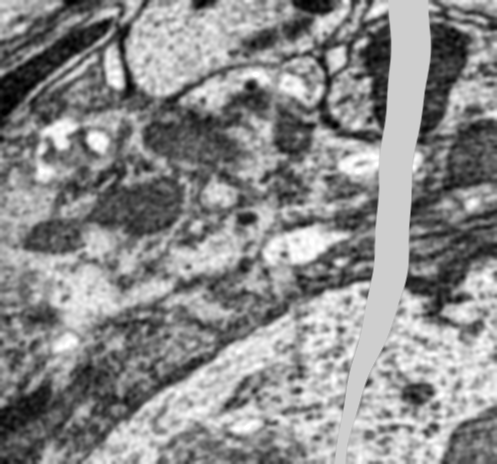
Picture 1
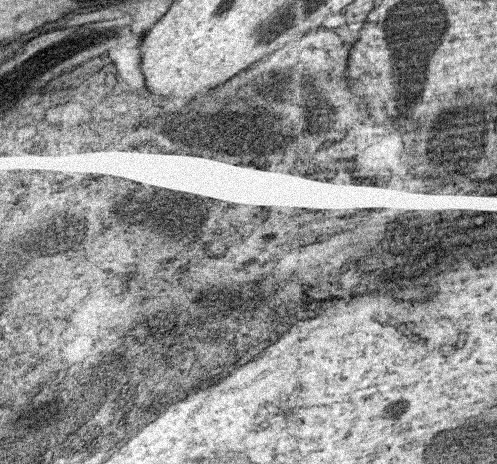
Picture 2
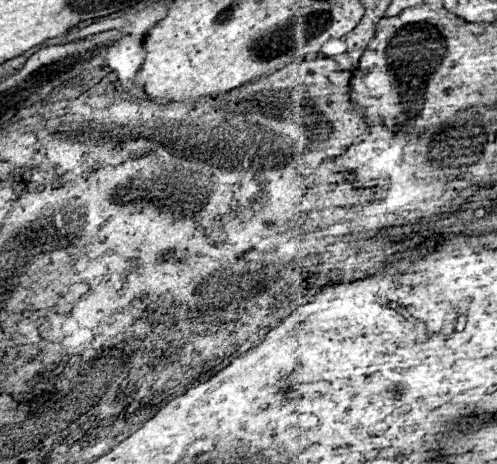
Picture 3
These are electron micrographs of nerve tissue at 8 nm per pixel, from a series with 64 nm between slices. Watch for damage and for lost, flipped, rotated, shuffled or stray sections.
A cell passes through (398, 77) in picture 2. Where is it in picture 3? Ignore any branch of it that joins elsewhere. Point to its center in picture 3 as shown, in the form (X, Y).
(427, 65)

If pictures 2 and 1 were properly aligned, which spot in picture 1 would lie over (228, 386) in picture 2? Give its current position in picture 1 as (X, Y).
(205, 367)

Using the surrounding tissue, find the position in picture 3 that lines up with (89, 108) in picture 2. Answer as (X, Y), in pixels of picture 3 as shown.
(89, 118)

